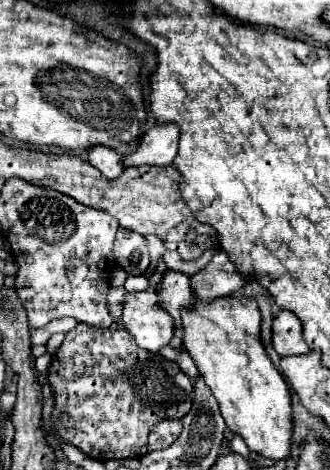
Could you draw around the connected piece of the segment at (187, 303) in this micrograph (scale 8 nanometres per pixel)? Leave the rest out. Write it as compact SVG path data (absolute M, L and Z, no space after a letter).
M165 269L161 283L157 285L157 295L159 295L159 305L163 307L163 311L169 311L169 315L175 321L175 335L171 339L171 347L179 349L183 343L183 331L181 331L181 311L183 309L193 309L193 293L191 293L191 283L189 277L173 271L173 269Z

